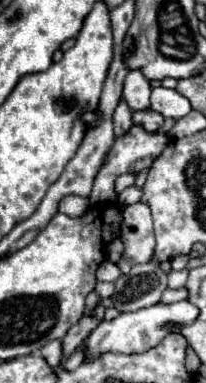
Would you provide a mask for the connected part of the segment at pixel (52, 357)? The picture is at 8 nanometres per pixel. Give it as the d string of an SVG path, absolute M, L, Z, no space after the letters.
M51 341L51 343L47 343L47 347L41 347L39 351L51 367L59 367L59 363L61 363L61 341Z

